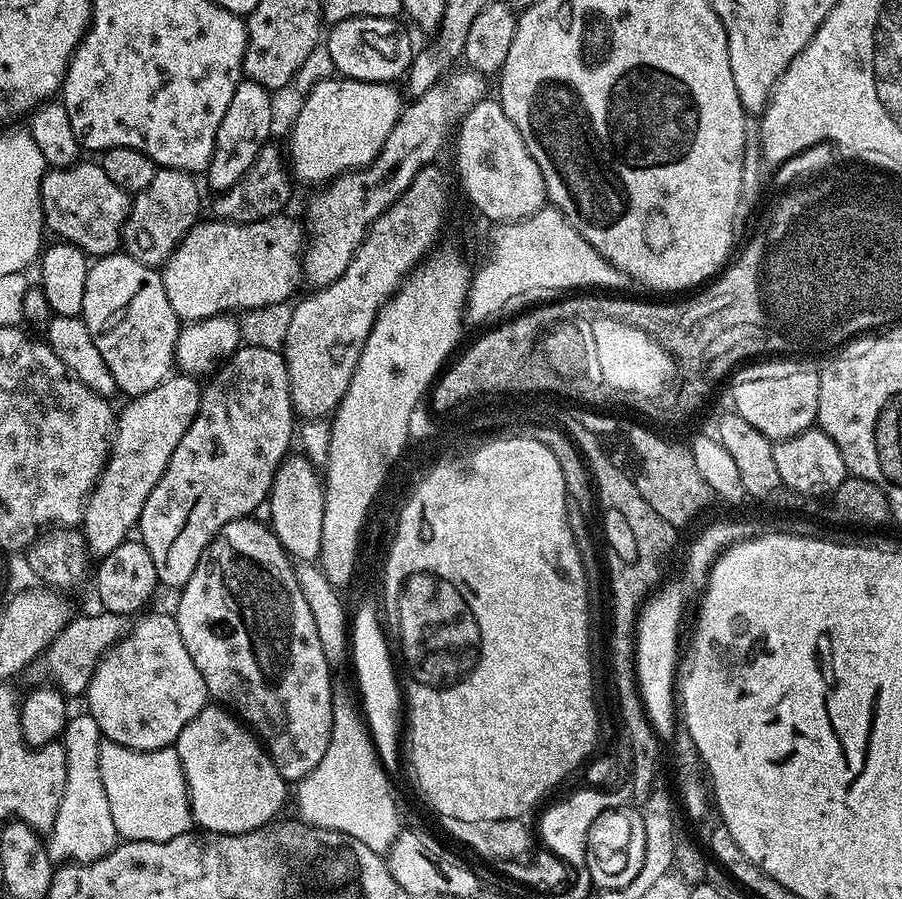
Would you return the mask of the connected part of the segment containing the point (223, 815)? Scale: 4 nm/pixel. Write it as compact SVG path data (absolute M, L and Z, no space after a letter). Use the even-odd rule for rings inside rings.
M208 704L183 727L175 742L175 750L182 762L187 780L193 821L205 831L216 833L248 833L270 824L284 804L288 782L278 773L267 749L250 728L229 709Z

